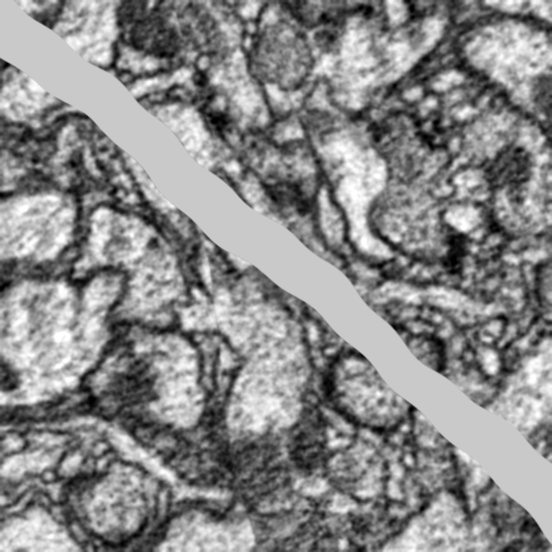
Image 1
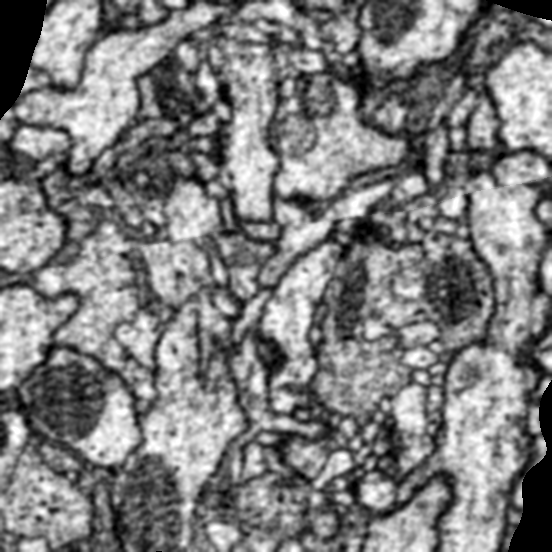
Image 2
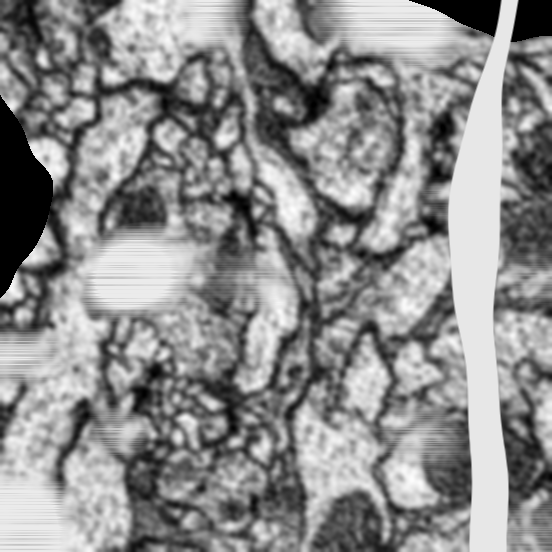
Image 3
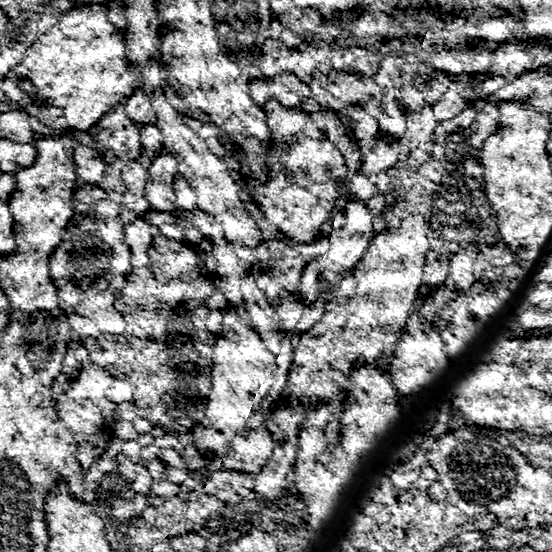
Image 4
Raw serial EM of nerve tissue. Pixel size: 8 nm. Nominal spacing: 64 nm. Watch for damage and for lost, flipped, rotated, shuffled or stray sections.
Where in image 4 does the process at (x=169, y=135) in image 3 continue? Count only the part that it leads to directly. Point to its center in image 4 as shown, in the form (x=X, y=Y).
(x=90, y=165)

